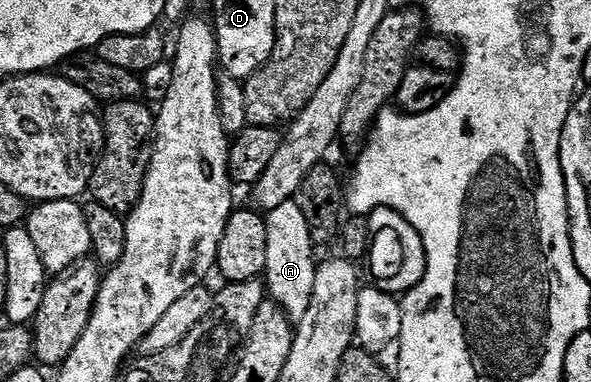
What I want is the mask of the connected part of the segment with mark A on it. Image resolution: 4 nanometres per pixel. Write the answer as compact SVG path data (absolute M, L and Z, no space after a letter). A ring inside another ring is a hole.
M295 199L285 201L279 207L267 211L268 228L267 255L265 256L264 284L267 295L284 308L291 321L302 319L312 298L316 280L318 260L314 258L316 244L311 240L311 230L304 218L304 212Z

